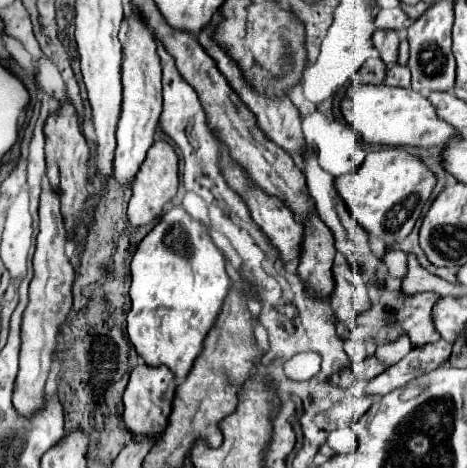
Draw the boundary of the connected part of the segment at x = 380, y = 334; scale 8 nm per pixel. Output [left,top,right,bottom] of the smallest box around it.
[344,290,440,346]

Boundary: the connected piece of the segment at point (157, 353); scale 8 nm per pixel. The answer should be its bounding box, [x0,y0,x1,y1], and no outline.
[130,206,230,378]

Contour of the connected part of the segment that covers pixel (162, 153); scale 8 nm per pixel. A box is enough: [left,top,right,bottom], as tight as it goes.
[128,140,178,228]

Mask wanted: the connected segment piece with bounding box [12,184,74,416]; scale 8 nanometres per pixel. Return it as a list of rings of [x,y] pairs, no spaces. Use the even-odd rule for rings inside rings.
[[[44,184],[42,198],[40,198],[40,232],[36,236],[36,252],[34,252],[34,278],[28,290],[28,306],[24,310],[24,324],[22,324],[22,350],[20,350],[20,372],[16,380],[14,392],[14,406],[20,414],[30,416],[38,408],[44,406],[44,388],[46,378],[50,374],[52,354],[56,352],[56,334],[66,320],[66,314],[72,308],[72,282],[74,282],[74,268],[64,254],[66,248],[66,232],[60,214],[60,198],[58,194]]]

